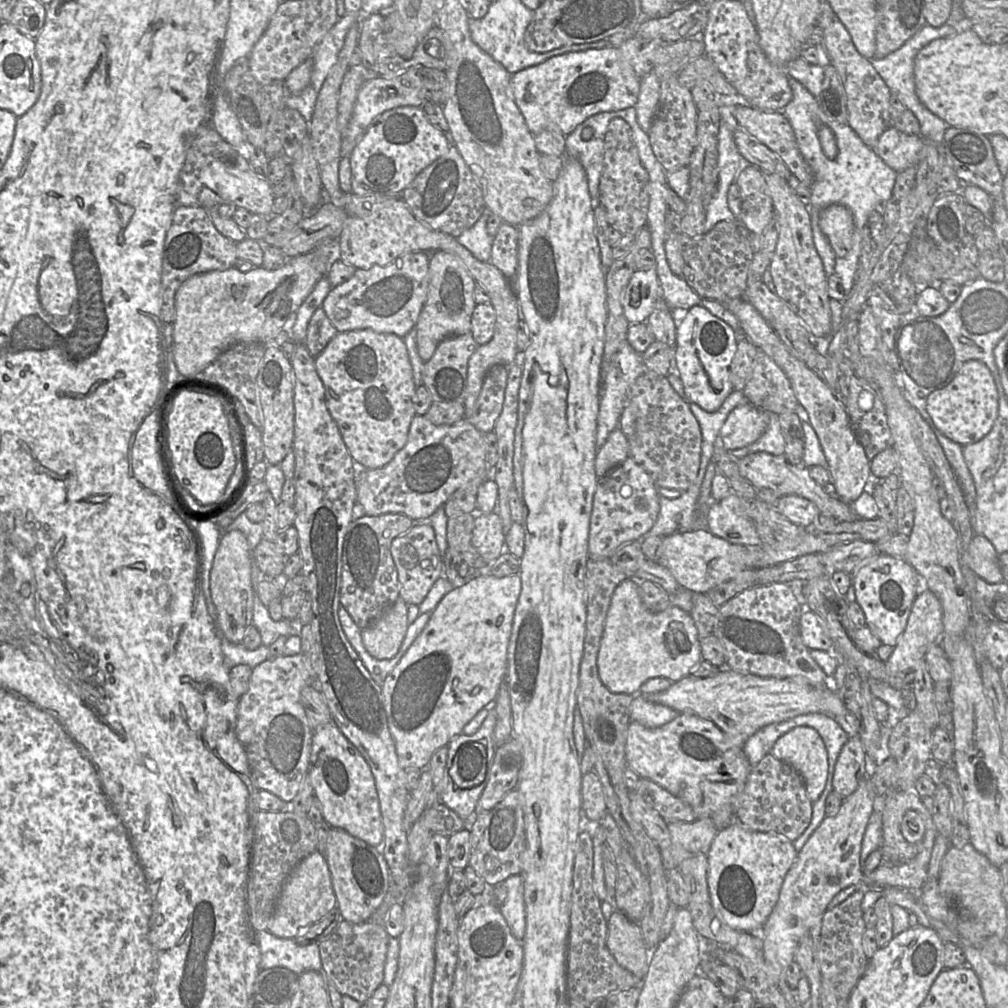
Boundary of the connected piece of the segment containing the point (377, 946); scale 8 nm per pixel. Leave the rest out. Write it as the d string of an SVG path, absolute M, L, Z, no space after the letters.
M341 920L333 931L318 943L322 973L341 995L365 1003L383 983L389 935L384 926L366 921L355 924Z

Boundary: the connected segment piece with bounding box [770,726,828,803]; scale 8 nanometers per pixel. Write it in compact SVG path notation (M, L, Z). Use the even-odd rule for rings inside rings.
M807 726L791 729L776 740L770 753L790 764L801 775L812 803L818 800L827 780L828 756L815 729Z

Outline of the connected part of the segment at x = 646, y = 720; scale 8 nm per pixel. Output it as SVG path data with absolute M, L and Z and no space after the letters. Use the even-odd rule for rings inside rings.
M642 693L633 696L630 705L631 721L638 722L647 728L661 727L680 714L668 706L650 701Z

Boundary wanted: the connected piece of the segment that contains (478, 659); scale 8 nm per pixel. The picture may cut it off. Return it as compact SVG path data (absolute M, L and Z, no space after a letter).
M519 574L502 578L492 575L480 575L465 585L454 588L441 599L437 607L431 612L429 621L423 631L414 640L391 673L385 678L381 685L381 690L388 728L396 746L399 764L405 770L428 769L430 759L435 751L447 746L453 738L463 734L462 731L465 725L486 705L494 703L495 707L495 699L499 688L504 681L507 681L507 650L520 593L521 578Z

